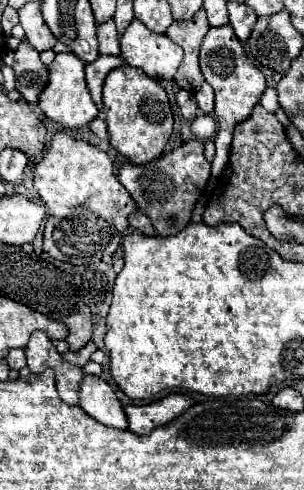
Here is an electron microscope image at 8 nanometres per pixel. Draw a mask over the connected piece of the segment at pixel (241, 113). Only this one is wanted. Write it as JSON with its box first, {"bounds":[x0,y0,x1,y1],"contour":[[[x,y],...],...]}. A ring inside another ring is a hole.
{"bounds":[200,24,266,176],"contour":[[[228,24],[220,28],[210,28],[208,34],[204,36],[200,48],[200,68],[206,82],[214,88],[216,96],[214,116],[218,120],[218,131],[214,141],[216,155],[212,160],[212,176],[220,176],[228,164],[234,126],[236,122],[242,122],[244,118],[248,118],[248,114],[252,114],[252,108],[260,102],[260,96],[266,90],[266,78],[254,64],[248,62],[240,40],[236,38],[234,30]]]}

